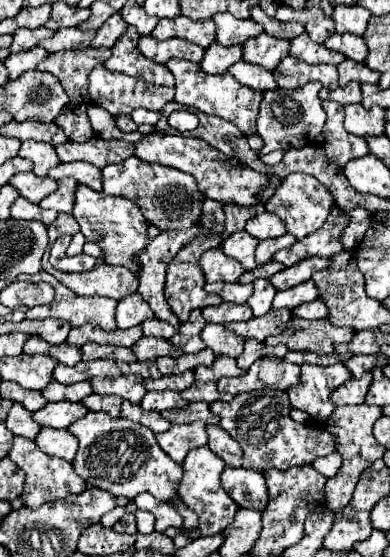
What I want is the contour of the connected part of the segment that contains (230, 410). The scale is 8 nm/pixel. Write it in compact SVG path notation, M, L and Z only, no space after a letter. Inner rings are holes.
M260 389L260 391L240 393L230 403L224 401L210 403L210 409L220 417L220 427L242 447L244 469L288 471L290 467L310 465L314 459L330 455L338 449L334 435L324 425L296 423L290 417L292 407L288 401L288 393L280 389Z

